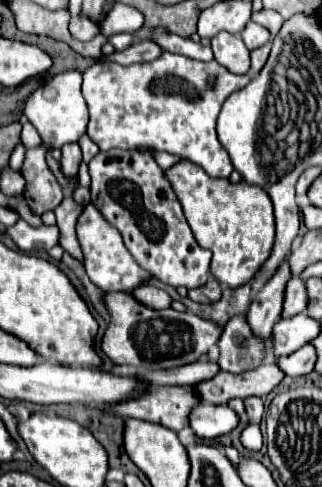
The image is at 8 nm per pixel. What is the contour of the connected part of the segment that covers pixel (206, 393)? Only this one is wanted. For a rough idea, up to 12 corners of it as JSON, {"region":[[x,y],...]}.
{"region":[[266,362],[196,384],[202,402],[266,396],[284,372]]}

